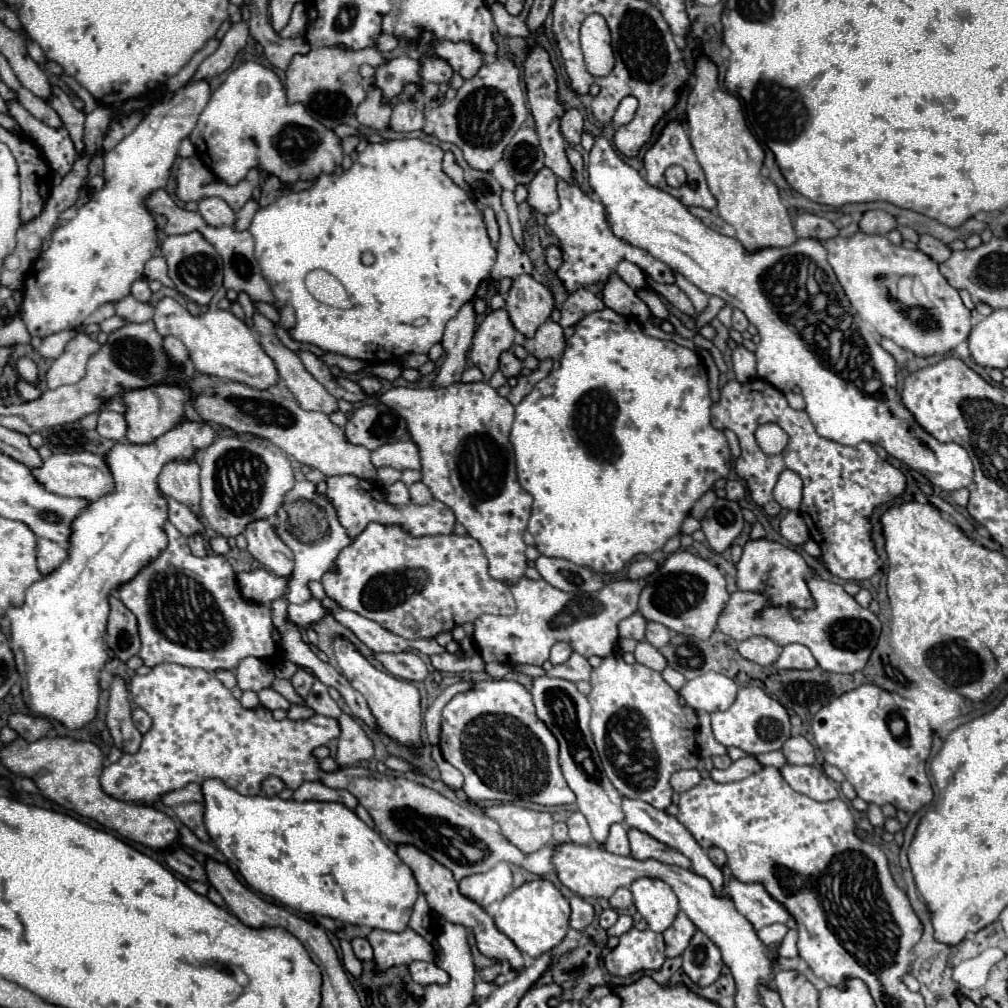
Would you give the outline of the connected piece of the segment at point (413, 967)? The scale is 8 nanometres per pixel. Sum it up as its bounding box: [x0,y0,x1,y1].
[408,962,448,986]

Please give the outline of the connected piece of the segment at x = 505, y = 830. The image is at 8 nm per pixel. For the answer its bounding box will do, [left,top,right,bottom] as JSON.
[484,804,554,854]

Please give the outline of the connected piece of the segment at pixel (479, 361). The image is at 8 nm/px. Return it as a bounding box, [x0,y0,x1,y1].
[470,310,516,380]

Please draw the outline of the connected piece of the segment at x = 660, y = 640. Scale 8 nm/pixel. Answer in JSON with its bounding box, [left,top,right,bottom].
[646,622,670,648]

